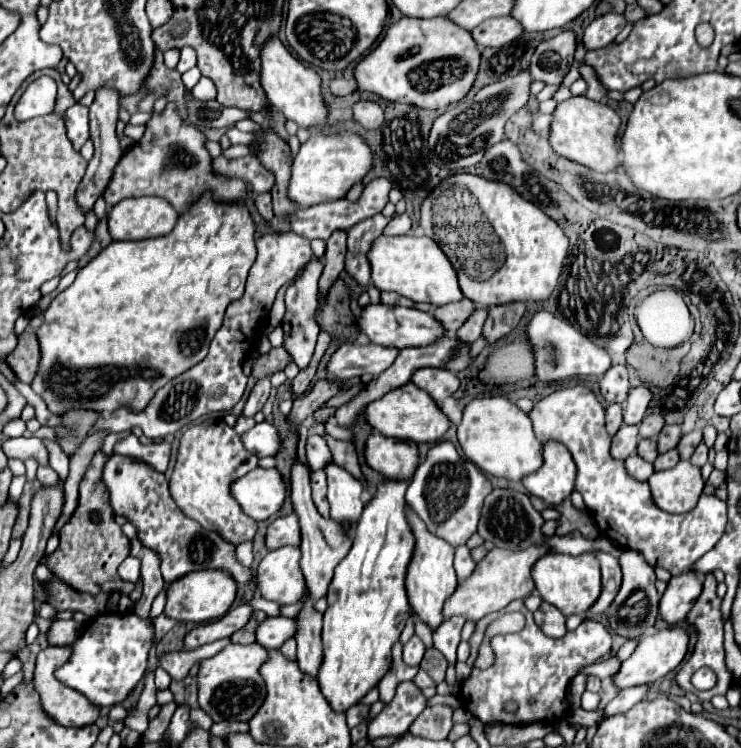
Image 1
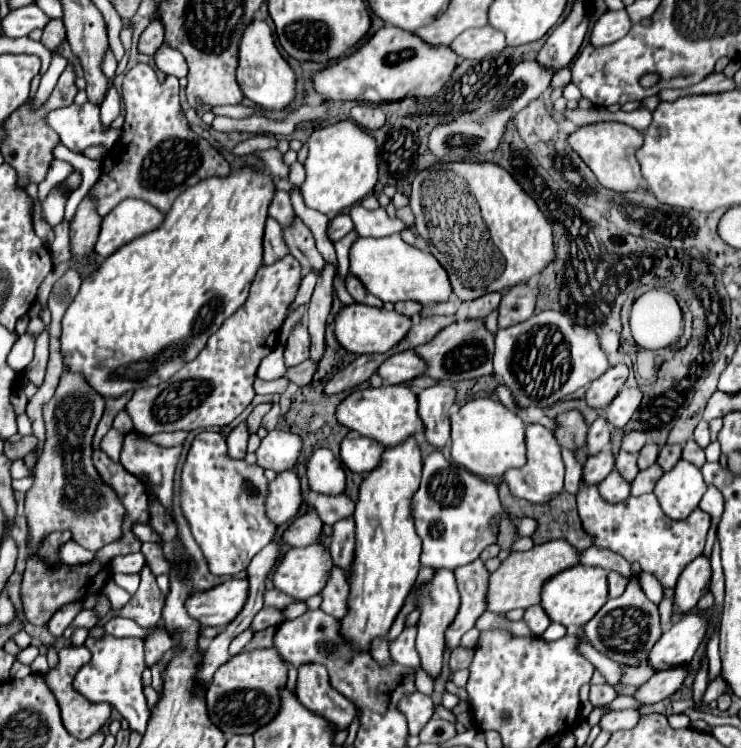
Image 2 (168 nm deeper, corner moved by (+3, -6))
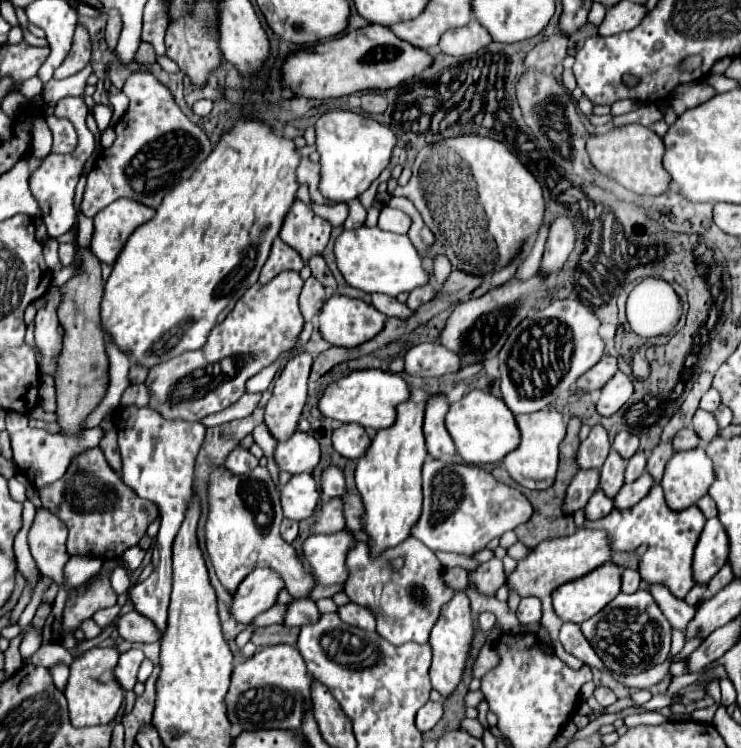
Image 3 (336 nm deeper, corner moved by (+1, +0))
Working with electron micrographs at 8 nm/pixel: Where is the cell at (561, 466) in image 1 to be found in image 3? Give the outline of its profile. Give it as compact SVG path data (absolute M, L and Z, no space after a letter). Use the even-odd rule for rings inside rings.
M548 410L548 412L532 412L532 414L518 414L516 416L518 428L522 432L522 442L520 446L510 452L504 460L502 466L508 470L510 478L528 488L528 490L548 490L554 480L556 480L556 472L558 472L558 446L566 436L566 424L564 418L558 410Z

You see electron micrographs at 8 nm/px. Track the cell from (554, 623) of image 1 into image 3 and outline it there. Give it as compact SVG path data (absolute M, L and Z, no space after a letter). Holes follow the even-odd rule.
M522 598L520 606L516 610L516 616L522 624L540 622L542 620L542 604L538 602L538 598Z

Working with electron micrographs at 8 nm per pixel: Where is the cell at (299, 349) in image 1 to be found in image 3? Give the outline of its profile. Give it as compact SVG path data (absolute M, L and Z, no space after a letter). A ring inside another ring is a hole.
M300 352L288 360L280 372L272 398L266 404L264 422L276 440L296 432L300 412L306 402L306 384L312 366L310 352Z

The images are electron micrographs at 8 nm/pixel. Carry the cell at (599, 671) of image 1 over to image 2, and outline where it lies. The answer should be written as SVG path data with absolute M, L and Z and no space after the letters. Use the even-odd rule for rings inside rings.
M622 666L624 676L622 682L624 684L632 684L632 686L640 686L646 682L646 678L650 678L652 674L656 674L656 670L648 666L640 666L640 668L632 668L632 666Z

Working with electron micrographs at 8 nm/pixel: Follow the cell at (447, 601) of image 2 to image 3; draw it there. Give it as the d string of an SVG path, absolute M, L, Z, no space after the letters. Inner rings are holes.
M458 590L450 602L446 602L440 610L440 616L430 632L430 648L432 648L432 666L430 666L430 680L432 688L438 690L442 696L450 696L454 688L458 686L462 678L462 670L468 658L470 640L472 640L474 628L472 628L472 612L470 612L470 600L466 592Z

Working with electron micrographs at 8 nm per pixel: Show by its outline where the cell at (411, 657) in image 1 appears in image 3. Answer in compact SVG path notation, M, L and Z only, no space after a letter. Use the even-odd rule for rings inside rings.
M408 538L402 546L390 550L390 554L406 554L406 566L398 570L398 574L390 574L382 562L370 562L368 550L364 542L354 542L348 552L346 568L348 580L344 582L344 592L352 602L366 606L376 619L376 631L384 640L394 646L402 646L406 642L424 644L428 642L428 634L440 614L440 606L454 596L442 580L442 564L438 562L432 550L426 550L422 542L416 538Z

